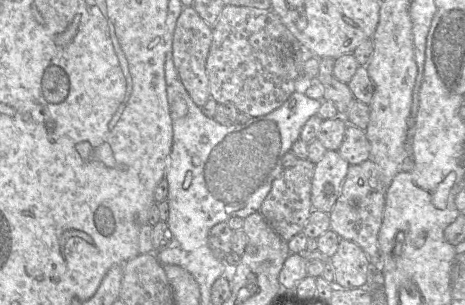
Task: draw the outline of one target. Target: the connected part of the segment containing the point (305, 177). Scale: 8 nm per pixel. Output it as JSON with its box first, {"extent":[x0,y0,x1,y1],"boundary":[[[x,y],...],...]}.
{"extent":[260,159,315,241],"boundary":[[[298,159],[293,166],[284,169],[281,175],[272,183],[272,187],[264,199],[260,213],[272,229],[285,241],[303,231],[313,210],[311,204],[311,188],[315,164],[309,159]]]}

